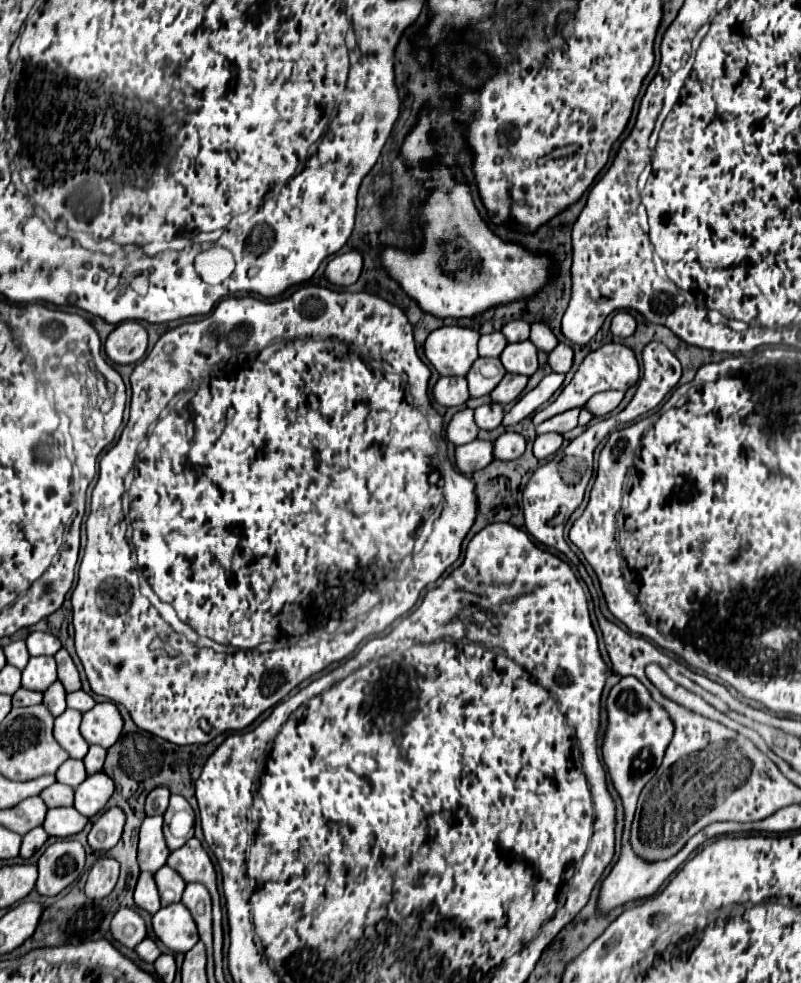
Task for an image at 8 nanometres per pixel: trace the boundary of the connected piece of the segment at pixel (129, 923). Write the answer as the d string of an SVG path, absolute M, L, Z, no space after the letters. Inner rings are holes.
M120 909L112 919L112 935L122 945L134 949L146 937L146 923L134 909Z

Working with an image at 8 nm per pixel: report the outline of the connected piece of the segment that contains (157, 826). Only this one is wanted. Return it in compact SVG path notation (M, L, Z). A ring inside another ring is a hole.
M146 817L142 823L138 843L138 863L142 871L156 873L160 867L166 865L170 849L164 843L162 823L162 817Z

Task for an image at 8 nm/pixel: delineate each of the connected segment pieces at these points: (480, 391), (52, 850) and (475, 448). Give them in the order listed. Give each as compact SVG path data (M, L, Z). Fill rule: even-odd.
M480 357L478 361L474 361L474 365L472 365L470 373L466 375L470 395L472 395L472 397L490 395L490 393L492 393L492 389L502 381L502 377L504 377L504 375L506 375L506 371L504 371L504 367L502 367L500 359L482 359L482 357ZM488 365L496 365L498 373L496 373L496 375L492 375L492 377L484 375L482 371L486 371L486 367L488 367Z
M64 839L52 843L38 861L38 893L58 895L84 873L84 865L86 851L80 841Z
M472 441L468 445L460 445L456 449L456 465L460 469L460 473L474 473L484 469L486 465L490 465L494 461L494 441Z

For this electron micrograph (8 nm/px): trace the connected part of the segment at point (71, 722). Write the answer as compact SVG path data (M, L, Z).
M66 709L60 717L56 717L56 723L54 723L56 741L74 759L84 759L84 755L88 753L88 747L90 747L86 743L86 739L80 735L80 729L78 729L80 721L82 721L82 713L80 711Z

